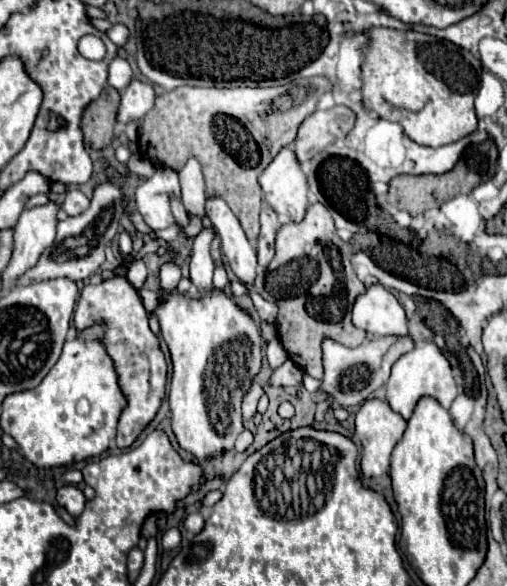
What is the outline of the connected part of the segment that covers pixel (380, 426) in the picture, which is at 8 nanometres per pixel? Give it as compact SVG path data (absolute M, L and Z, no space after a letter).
M369 399L365 401L359 411L355 413L355 437L361 441L363 455L361 455L361 475L365 479L379 477L389 471L389 455L393 447L399 443L401 435L405 433L407 421L401 419L383 399Z

